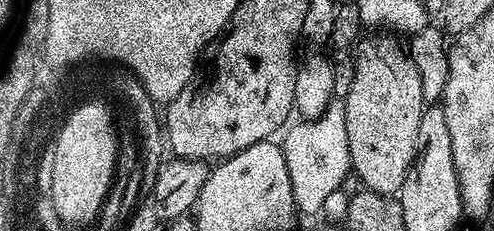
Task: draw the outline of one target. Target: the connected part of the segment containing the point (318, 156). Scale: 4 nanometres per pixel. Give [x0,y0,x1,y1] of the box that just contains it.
[281,98,352,215]

